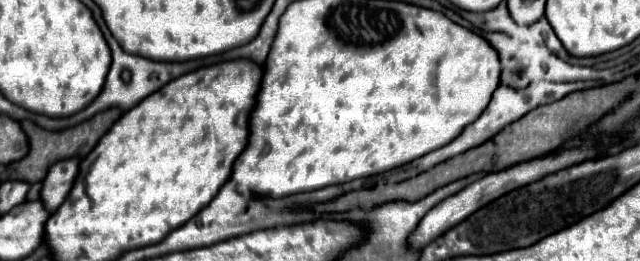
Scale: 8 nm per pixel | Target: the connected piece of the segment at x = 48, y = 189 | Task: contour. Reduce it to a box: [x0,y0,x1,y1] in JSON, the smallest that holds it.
[40,159,78,213]

